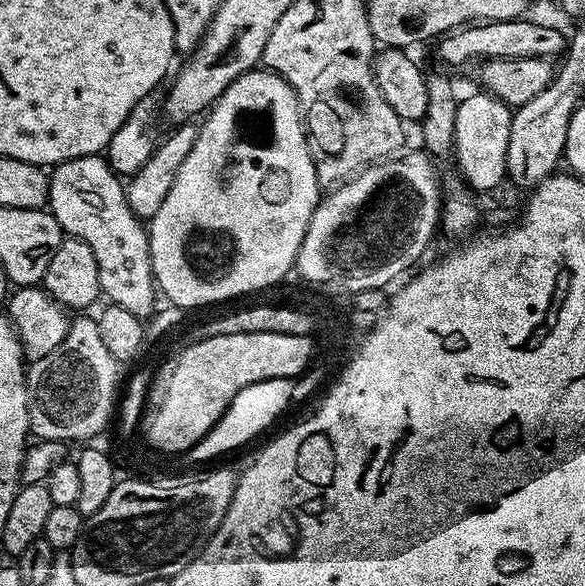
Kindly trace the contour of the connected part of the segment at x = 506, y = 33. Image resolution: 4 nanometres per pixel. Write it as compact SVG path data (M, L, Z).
M531 18L521 20L497 20L479 22L474 26L464 26L438 41L439 56L451 68L459 68L470 60L528 60L529 58L559 58L564 55L569 44L568 37L562 36L547 24L534 24Z

